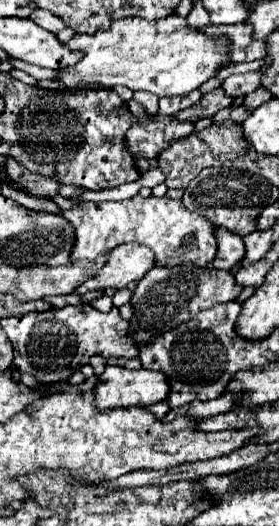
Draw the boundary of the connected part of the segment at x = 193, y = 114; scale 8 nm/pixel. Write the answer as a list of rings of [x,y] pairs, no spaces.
[[[214,89],[214,91],[206,93],[194,107],[188,107],[186,111],[180,111],[176,115],[176,119],[198,121],[198,119],[204,119],[204,117],[212,117],[216,111],[220,111],[224,107],[230,107],[232,103],[234,103],[234,97],[226,95],[222,89]]]

